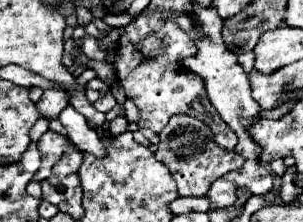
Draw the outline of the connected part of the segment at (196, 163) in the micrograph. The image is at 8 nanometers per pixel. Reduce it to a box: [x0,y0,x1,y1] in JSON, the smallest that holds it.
[157,119,243,197]

